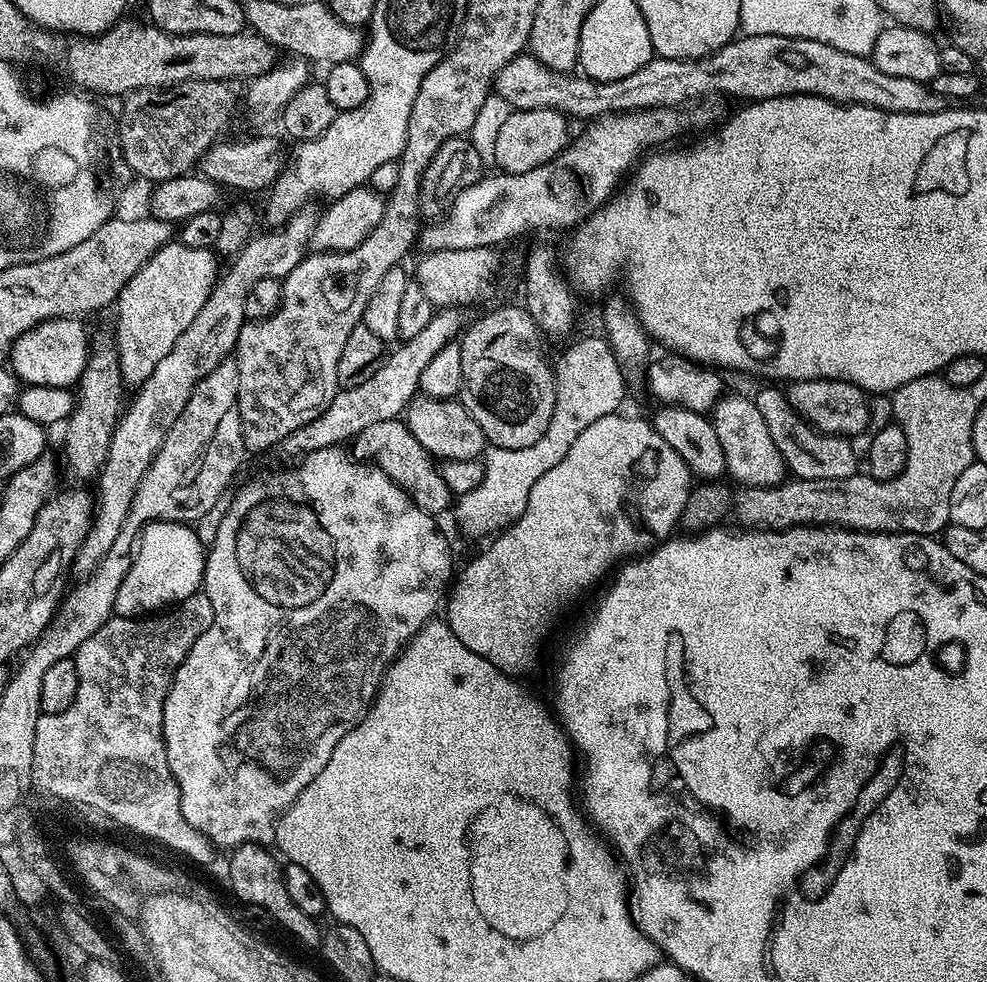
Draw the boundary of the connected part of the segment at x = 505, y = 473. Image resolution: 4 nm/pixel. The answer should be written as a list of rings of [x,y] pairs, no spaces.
[[[603,335],[584,336],[581,340],[574,341],[565,350],[560,365],[555,365],[554,375],[556,401],[546,434],[542,434],[542,438],[538,438],[534,446],[489,447],[482,457],[484,477],[481,484],[455,501],[456,524],[466,535],[484,536],[487,532],[495,533],[501,526],[515,524],[522,510],[526,510],[534,482],[538,482],[538,478],[542,478],[546,470],[554,470],[554,466],[558,466],[558,462],[566,458],[566,453],[570,446],[574,446],[578,434],[582,434],[586,426],[598,422],[598,418],[606,418],[621,411],[620,403],[624,400],[626,381],[618,366],[618,358],[614,358]]]

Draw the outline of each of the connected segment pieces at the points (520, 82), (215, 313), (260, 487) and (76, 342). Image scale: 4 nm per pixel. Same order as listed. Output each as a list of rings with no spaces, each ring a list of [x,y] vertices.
[[[774,34],[741,35],[701,60],[656,56],[648,60],[646,66],[634,70],[634,74],[626,74],[626,78],[617,80],[591,80],[583,74],[552,72],[538,62],[536,56],[521,54],[506,62],[506,66],[502,66],[502,70],[496,72],[494,92],[513,110],[525,112],[531,108],[555,108],[557,112],[562,112],[569,118],[577,116],[578,119],[584,120],[583,122],[591,122],[597,116],[611,116],[614,112],[638,112],[646,108],[684,106],[701,98],[712,98],[708,96],[714,95],[715,92],[721,92],[724,96],[737,96],[738,99],[744,100],[743,102],[769,100],[775,96],[821,96],[839,104],[861,104],[898,114],[934,114],[943,112],[946,107],[944,97],[933,91],[931,83],[923,84],[914,78],[898,78],[894,74],[884,74],[882,70],[878,70],[878,66],[872,64],[869,57],[846,54],[846,50],[838,50],[838,46],[826,46],[826,42]]]
[[[308,211],[296,212],[275,230],[268,230],[272,232],[261,231],[252,237],[251,242],[229,263],[232,265],[228,273],[225,276],[223,273],[217,279],[206,306],[202,306],[194,322],[182,330],[170,354],[166,354],[166,358],[162,358],[162,362],[158,362],[154,368],[154,374],[150,374],[150,378],[135,389],[136,397],[133,400],[131,397],[116,424],[108,456],[104,459],[104,467],[100,469],[100,496],[98,492],[92,529],[86,534],[82,546],[76,552],[76,560],[72,563],[72,572],[78,574],[77,577],[91,574],[98,562],[106,558],[106,550],[114,546],[114,538],[118,538],[126,522],[126,514],[130,514],[134,494],[138,494],[138,486],[146,470],[150,470],[170,426],[174,426],[174,422],[178,422],[178,414],[186,410],[186,402],[190,402],[190,394],[194,394],[198,382],[202,382],[206,374],[213,372],[221,362],[233,355],[238,334],[246,323],[246,300],[250,298],[250,290],[254,290],[254,286],[266,278],[283,281],[290,270],[294,270],[294,266],[304,259],[318,221],[317,213]]]
[[[340,446],[309,452],[300,462],[300,468],[280,472],[269,480],[256,480],[231,497],[226,518],[204,561],[202,591],[210,598],[210,606],[214,606],[214,624],[194,642],[164,699],[164,745],[172,777],[180,788],[180,809],[186,822],[217,849],[235,850],[243,844],[268,846],[275,841],[276,821],[296,801],[298,794],[322,774],[338,742],[363,722],[384,683],[388,667],[404,651],[408,641],[437,615],[436,607],[439,604],[441,607],[454,576],[448,540],[436,529],[433,513],[422,511],[382,469],[353,458]]]
[[[80,318],[71,320],[44,320],[31,328],[12,343],[10,368],[16,373],[17,381],[25,385],[58,386],[72,388],[84,373],[90,351],[90,332],[84,329],[85,321]]]

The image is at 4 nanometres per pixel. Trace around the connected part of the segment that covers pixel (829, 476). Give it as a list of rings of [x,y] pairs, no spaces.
[[[764,386],[760,393],[754,396],[758,410],[762,412],[762,418],[766,420],[766,427],[770,430],[770,438],[774,438],[774,446],[778,446],[778,450],[782,450],[782,458],[788,463],[788,471],[795,479],[798,480],[849,480],[850,477],[857,475],[858,457],[856,451],[852,449],[851,439],[842,436],[831,436],[828,432],[819,432],[813,428],[807,420],[804,420],[796,413],[796,409],[792,407],[788,401],[787,395],[783,391],[780,392],[779,387]]]

